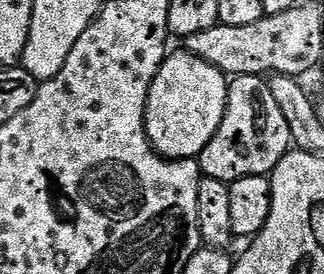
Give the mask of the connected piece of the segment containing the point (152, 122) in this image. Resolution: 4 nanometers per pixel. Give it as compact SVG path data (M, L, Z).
M171 51L160 66L146 103L146 137L168 160L192 160L212 142L226 109L228 77L204 58L190 52Z

